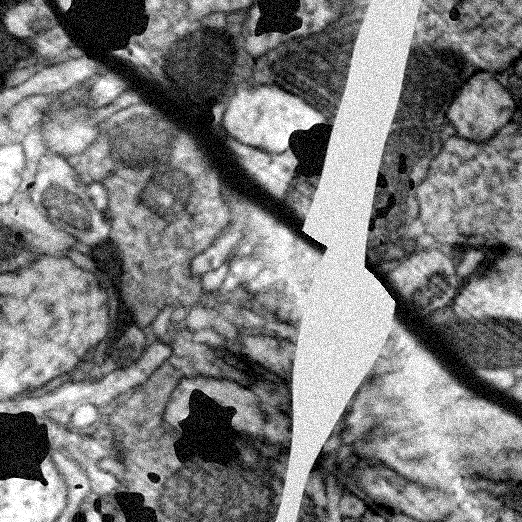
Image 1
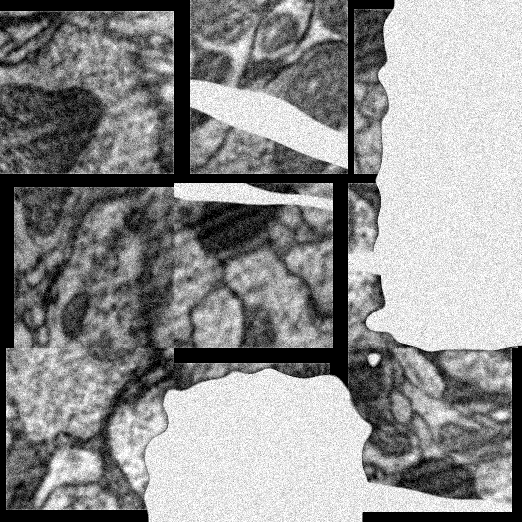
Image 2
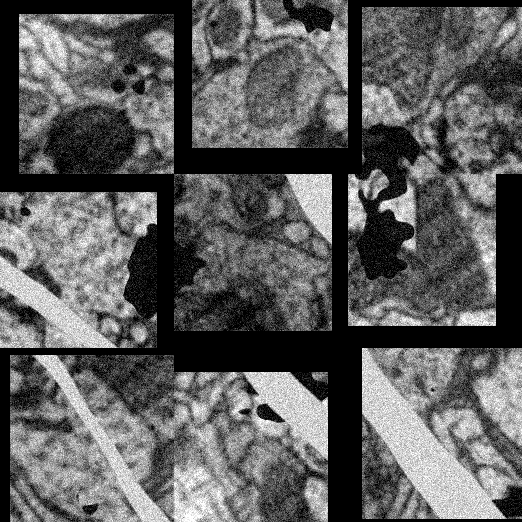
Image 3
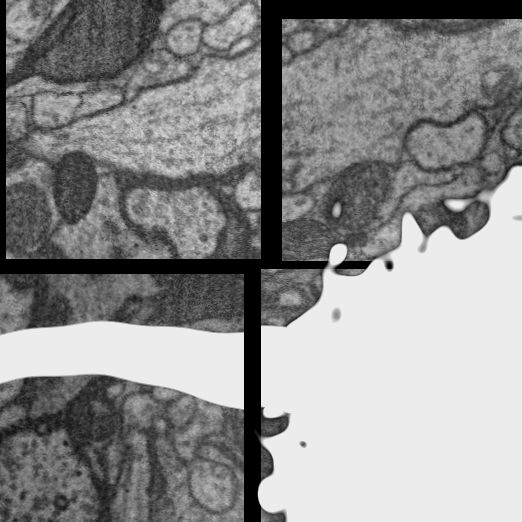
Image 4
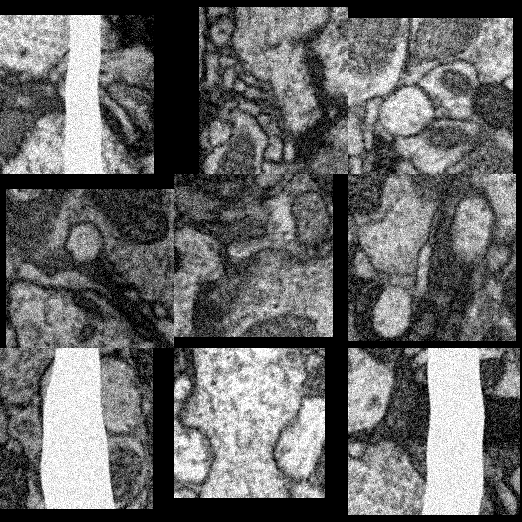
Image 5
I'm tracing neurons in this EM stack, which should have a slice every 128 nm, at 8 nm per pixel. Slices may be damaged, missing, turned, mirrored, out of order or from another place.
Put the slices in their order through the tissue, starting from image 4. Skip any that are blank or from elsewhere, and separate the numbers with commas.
4, 5, 2, 3, 1

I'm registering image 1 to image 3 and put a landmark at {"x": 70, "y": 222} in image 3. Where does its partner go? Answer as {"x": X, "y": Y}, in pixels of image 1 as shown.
{"x": 457, "y": 191}

